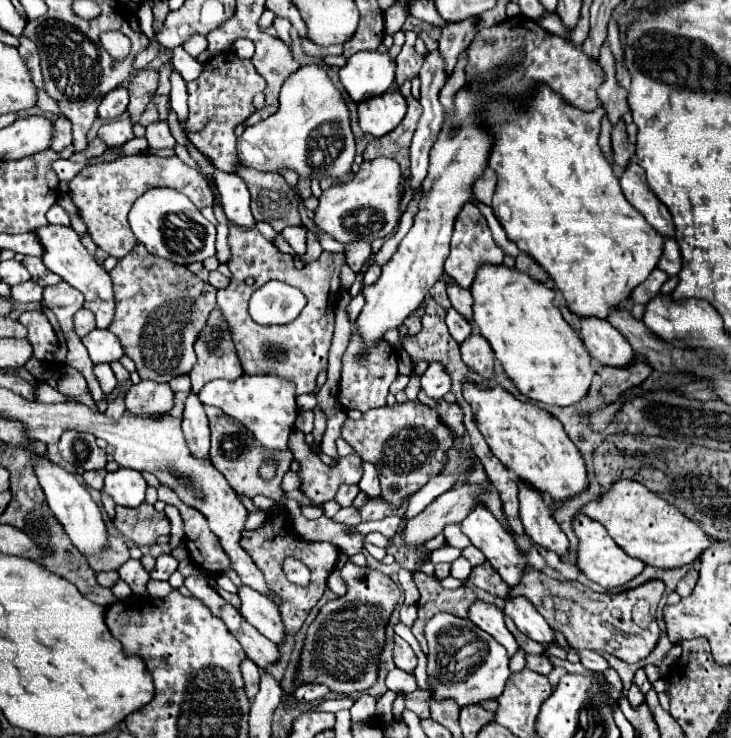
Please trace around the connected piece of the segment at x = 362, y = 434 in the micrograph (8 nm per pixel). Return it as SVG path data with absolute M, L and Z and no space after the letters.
M403 402L381 406L365 412L359 420L347 418L341 426L341 438L371 464L377 466L381 480L381 498L393 506L409 494L415 494L429 478L437 476L445 462L445 452L453 446L453 434L447 430L437 412L421 402Z

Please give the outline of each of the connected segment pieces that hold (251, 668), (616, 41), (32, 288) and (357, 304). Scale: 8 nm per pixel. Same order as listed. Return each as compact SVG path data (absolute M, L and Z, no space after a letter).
M245 658L241 664L241 672L243 672L243 680L245 680L245 692L247 692L249 700L253 700L255 694L259 692L259 666L255 666L255 662Z
M614 19L609 21L609 28L607 28L607 40L609 40L609 46L611 52L615 54L615 60L623 64L623 50L621 46L621 32L617 22Z
M33 280L13 286L11 288L11 297L15 301L21 303L41 302L43 298L43 288L39 284L35 284Z
M359 293L355 298L351 300L351 304L347 306L347 312L349 312L349 319L350 319L353 331L355 330L355 320L359 315L364 304L365 304L365 299L363 295Z

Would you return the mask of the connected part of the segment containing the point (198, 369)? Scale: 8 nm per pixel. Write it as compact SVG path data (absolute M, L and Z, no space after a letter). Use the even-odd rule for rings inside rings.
M217 308L211 312L199 340L195 342L195 352L197 364L189 374L193 382L193 392L199 392L209 380L235 380L243 374L231 342L229 328Z

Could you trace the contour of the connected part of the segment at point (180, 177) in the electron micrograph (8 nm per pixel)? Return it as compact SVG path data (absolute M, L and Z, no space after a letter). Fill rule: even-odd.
M135 154L135 156L123 156L109 164L95 164L83 168L73 180L71 180L71 198L75 206L79 208L87 230L91 232L95 244L105 250L109 256L121 258L131 252L131 248L137 244L127 214L133 206L133 202L149 188L167 186L175 188L177 192L185 194L199 210L213 204L213 194L207 186L207 180L191 166L187 166L177 156L163 158L157 154Z

